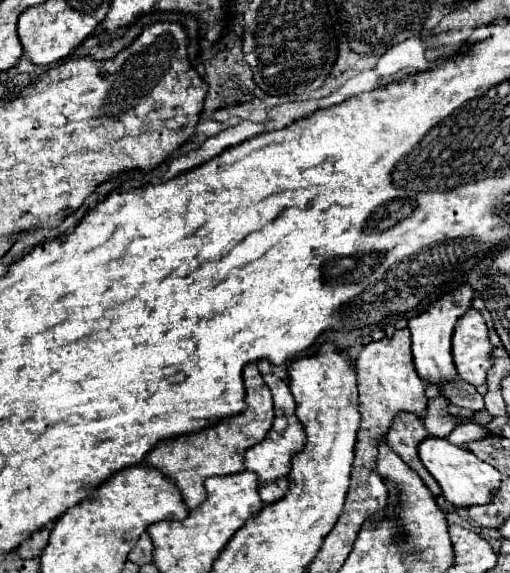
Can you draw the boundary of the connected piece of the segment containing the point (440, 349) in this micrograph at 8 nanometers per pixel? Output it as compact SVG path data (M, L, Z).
M462 285L442 297L438 297L424 313L412 317L408 321L408 329L412 333L412 353L418 375L428 383L446 383L456 377L456 367L452 359L452 333L456 321L470 309L470 301L474 297L474 289L470 285Z

